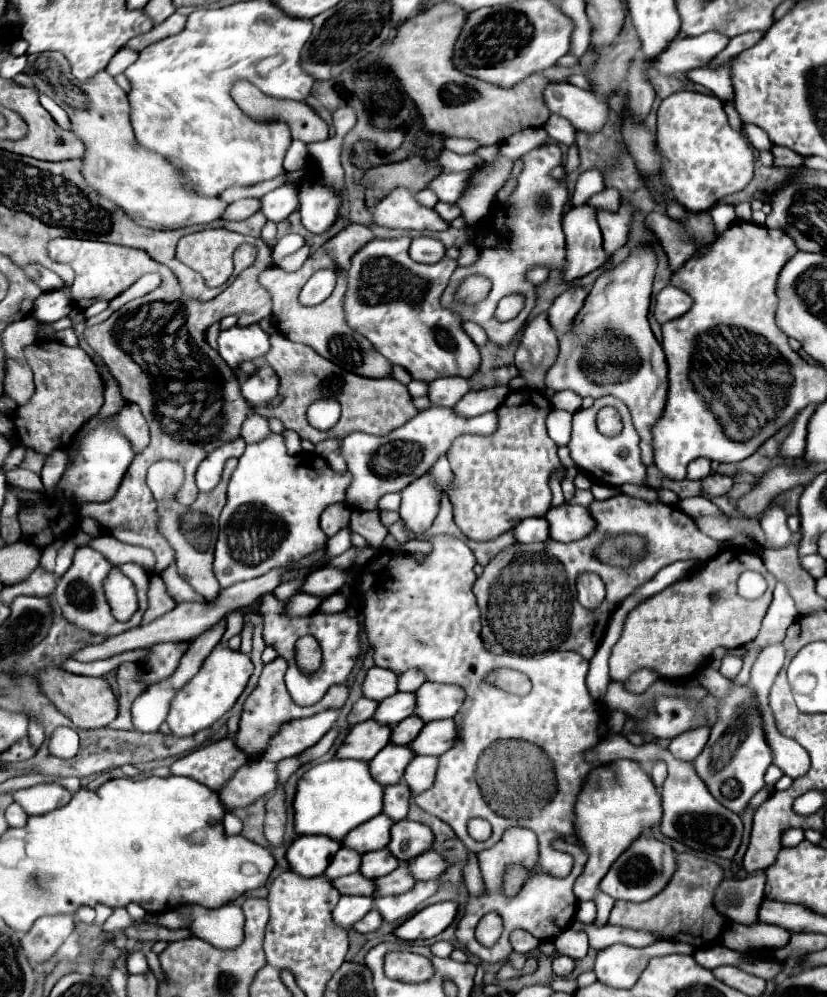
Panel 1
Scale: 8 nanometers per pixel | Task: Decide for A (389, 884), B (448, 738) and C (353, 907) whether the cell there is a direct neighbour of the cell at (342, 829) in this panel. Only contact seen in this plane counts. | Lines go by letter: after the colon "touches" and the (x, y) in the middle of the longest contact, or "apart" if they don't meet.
A: apart
B: apart
C: apart

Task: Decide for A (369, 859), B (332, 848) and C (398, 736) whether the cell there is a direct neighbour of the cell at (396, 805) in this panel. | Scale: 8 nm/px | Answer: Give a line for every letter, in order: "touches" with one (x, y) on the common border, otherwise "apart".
A: apart
B: apart
C: apart

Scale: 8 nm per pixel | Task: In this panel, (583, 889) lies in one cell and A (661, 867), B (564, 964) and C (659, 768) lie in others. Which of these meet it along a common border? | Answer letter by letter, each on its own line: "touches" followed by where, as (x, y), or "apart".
A: touches (618, 857)
B: apart
C: touches (652, 779)

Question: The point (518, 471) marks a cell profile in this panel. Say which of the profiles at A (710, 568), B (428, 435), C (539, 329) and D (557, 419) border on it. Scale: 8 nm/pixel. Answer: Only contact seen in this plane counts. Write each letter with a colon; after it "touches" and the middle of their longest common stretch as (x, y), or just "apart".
A: apart
B: touches (477, 434)
C: touches (534, 388)
D: touches (547, 430)

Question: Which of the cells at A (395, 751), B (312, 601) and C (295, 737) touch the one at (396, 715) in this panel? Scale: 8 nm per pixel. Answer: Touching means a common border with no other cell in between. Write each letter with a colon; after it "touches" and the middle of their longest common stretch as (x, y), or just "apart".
A: apart
B: apart
C: apart

